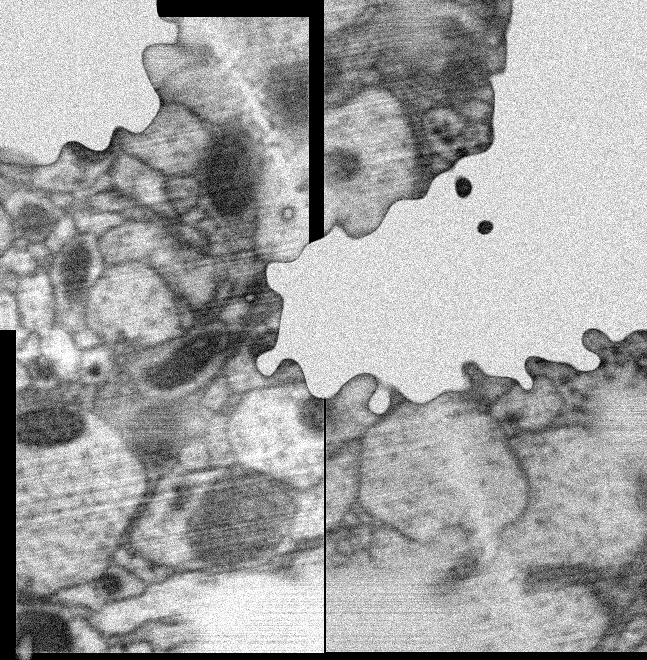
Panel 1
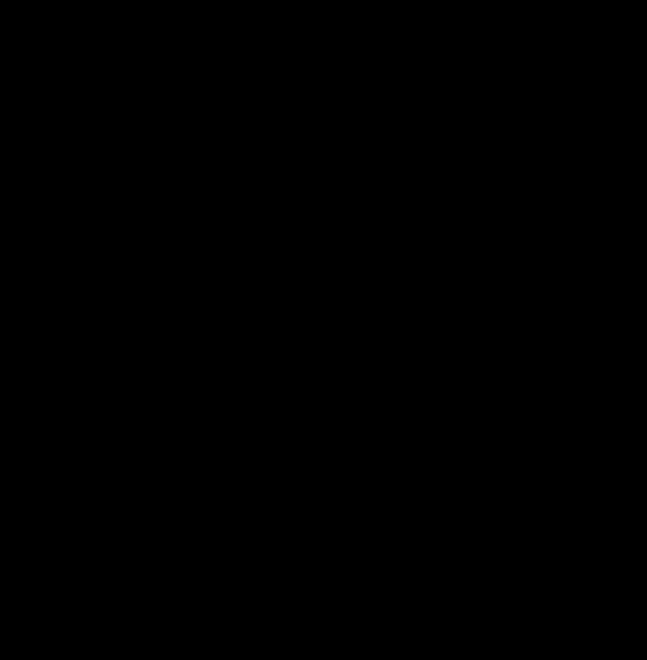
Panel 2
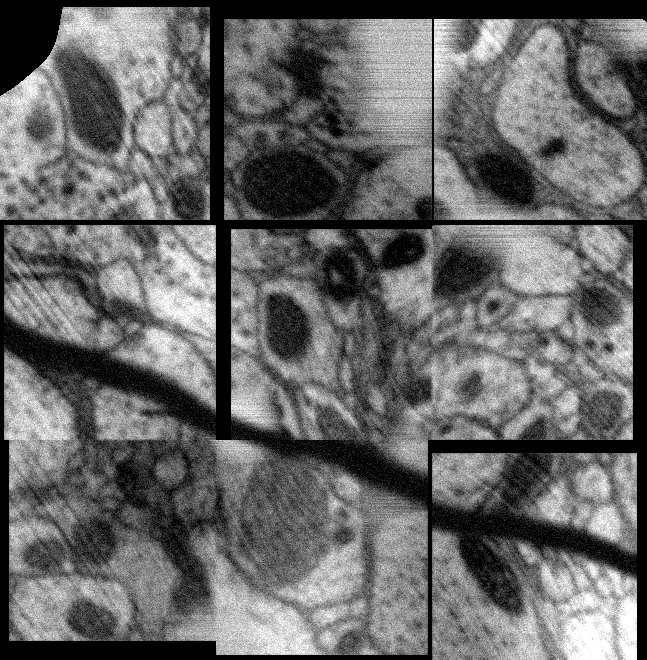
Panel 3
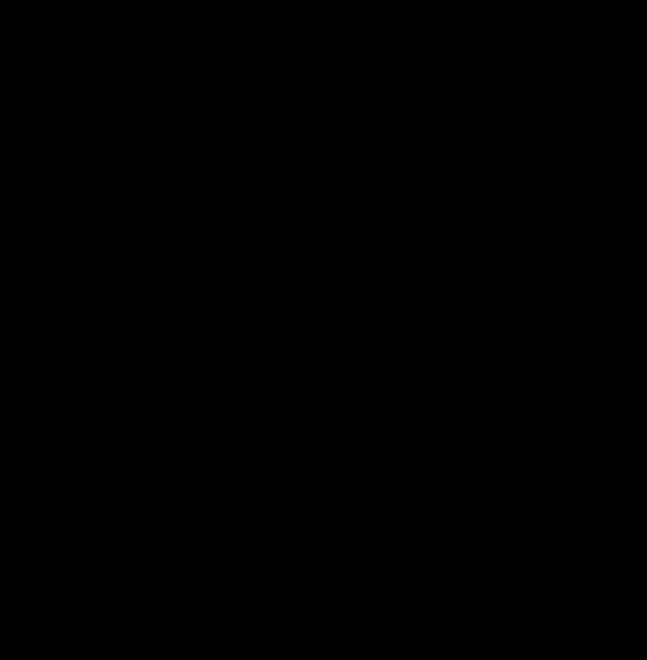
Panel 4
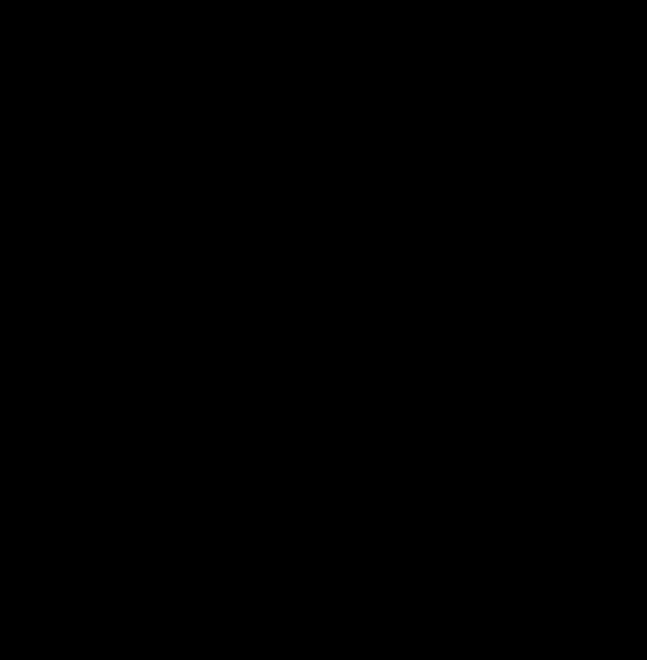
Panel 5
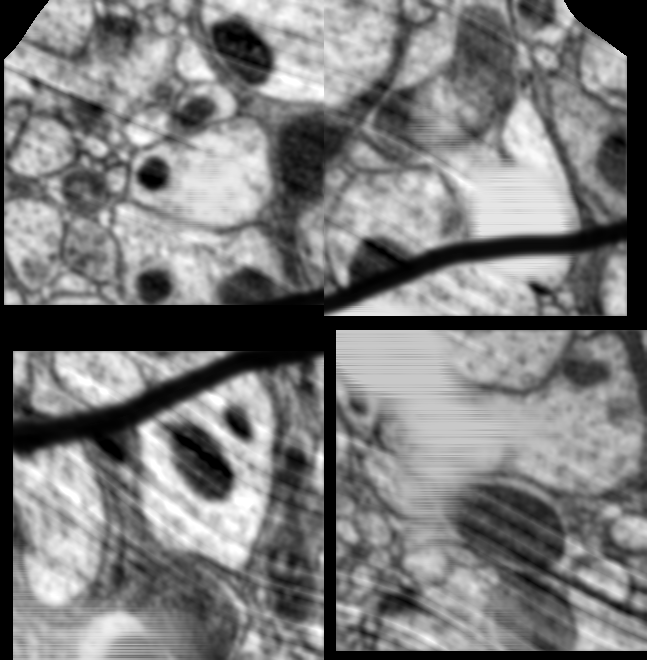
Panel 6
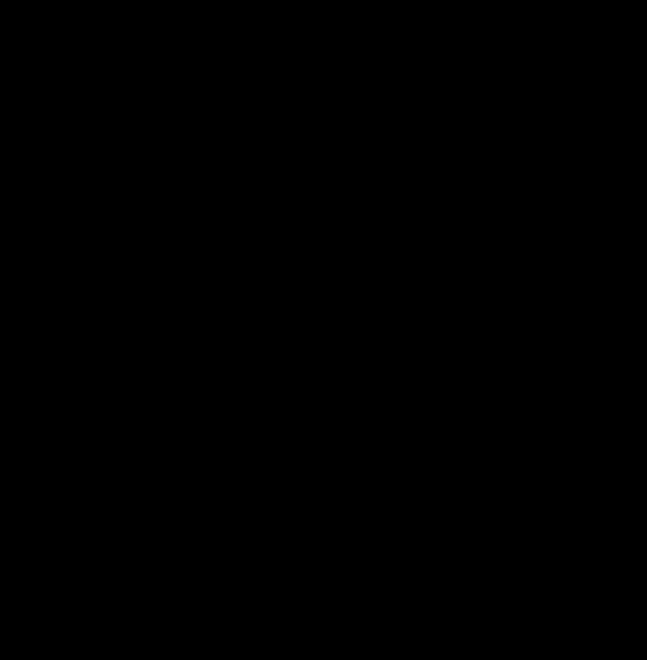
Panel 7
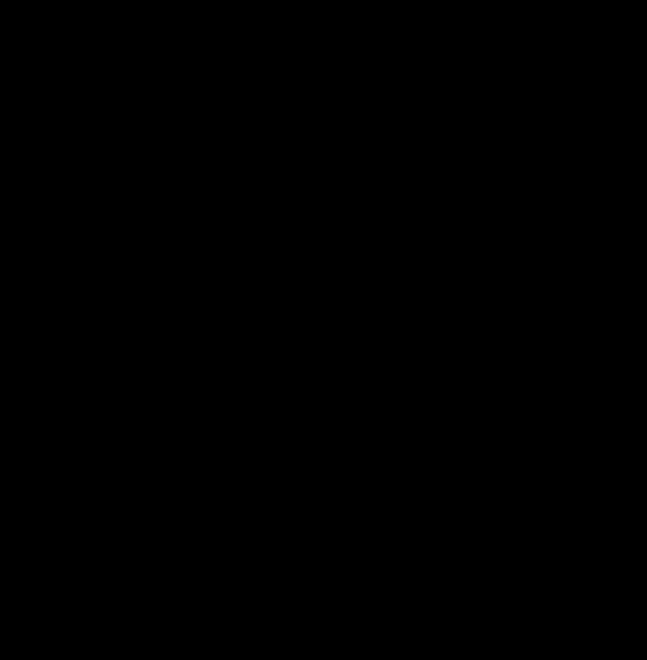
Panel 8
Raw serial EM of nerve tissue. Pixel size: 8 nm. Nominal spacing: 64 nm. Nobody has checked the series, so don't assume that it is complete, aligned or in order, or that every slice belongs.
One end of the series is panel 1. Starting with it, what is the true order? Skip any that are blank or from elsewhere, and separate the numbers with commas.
1, 3, 6

